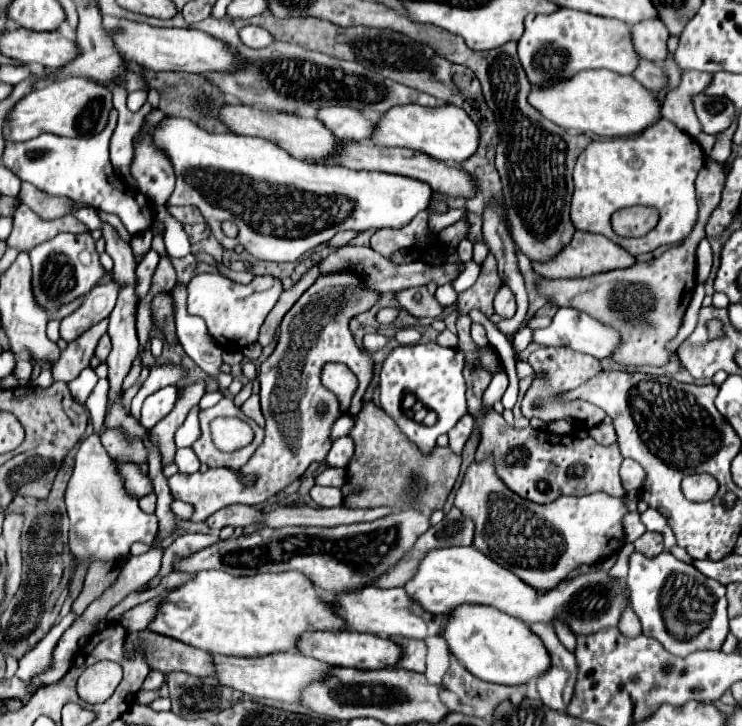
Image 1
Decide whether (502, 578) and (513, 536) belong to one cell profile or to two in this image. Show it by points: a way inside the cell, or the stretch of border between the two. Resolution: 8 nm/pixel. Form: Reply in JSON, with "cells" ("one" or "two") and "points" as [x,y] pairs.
{"cells":"two","points":[[481,551],[481,553],[487,555],[495,563],[499,563],[499,565],[509,569],[511,573],[517,575],[529,587]]}

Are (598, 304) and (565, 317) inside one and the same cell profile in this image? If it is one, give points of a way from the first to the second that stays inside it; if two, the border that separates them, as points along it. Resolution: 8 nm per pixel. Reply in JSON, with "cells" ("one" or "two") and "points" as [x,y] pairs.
{"cells":"two","points":[[558,308],[574,307],[579,311],[584,311],[591,317],[602,321],[605,325],[614,327],[621,334],[622,345],[614,354],[611,362]]}

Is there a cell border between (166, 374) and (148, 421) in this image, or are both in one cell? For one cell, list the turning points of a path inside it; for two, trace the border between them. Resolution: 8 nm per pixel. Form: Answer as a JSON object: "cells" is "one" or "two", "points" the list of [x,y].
{"cells":"two","points":[[140,422],[141,409],[149,395],[156,393],[159,389],[163,389],[163,387],[179,386]]}

